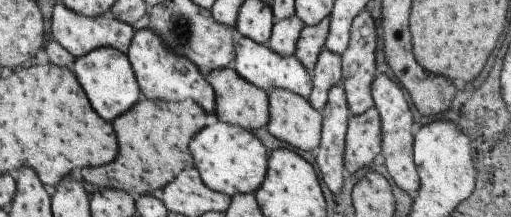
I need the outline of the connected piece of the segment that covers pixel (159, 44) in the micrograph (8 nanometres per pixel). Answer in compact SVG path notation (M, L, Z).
M150 28L136 30L126 54L132 64L143 97L164 99L169 102L178 102L190 97L198 105L202 105L209 114L214 114L214 88L206 81L203 73L192 60L175 54L154 30Z

